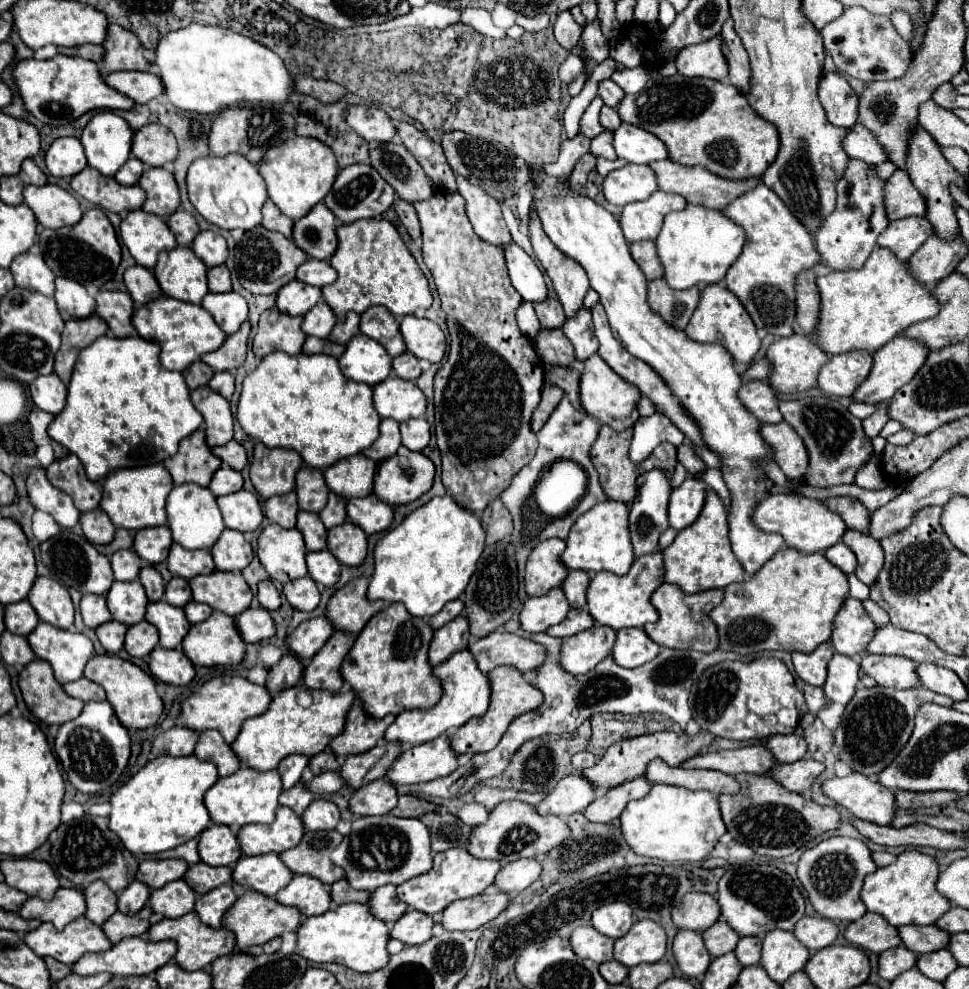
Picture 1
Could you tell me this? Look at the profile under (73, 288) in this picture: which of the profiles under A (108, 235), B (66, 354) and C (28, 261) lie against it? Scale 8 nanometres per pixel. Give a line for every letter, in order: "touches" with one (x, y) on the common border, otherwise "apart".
A: touches (72, 280)
B: touches (79, 317)
C: touches (54, 286)

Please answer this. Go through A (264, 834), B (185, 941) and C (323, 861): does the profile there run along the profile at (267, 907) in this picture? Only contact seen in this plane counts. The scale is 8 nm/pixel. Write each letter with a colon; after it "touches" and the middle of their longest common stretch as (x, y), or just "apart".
A: apart
B: touches (234, 936)
C: apart

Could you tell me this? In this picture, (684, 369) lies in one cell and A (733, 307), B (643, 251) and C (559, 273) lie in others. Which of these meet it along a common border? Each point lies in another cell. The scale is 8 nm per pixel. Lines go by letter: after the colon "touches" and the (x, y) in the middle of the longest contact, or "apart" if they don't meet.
A: touches (712, 343)
B: touches (636, 263)
C: touches (559, 248)

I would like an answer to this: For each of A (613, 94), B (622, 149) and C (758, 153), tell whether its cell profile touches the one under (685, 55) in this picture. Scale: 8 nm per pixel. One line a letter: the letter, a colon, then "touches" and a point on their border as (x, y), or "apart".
A: apart
B: apart
C: touches (702, 76)

